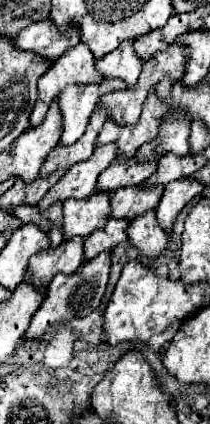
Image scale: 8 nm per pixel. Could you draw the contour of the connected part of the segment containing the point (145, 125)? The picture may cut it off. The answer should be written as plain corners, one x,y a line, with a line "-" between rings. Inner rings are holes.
154,91
148,95
142,115
140,115
140,123
136,125
116,125
112,121
106,121
98,139
96,139
96,147
100,145
108,145
108,143
116,143
116,157
124,157
130,159
134,157
136,149
152,139
156,139
158,135
158,125
164,111
164,103
154,95

